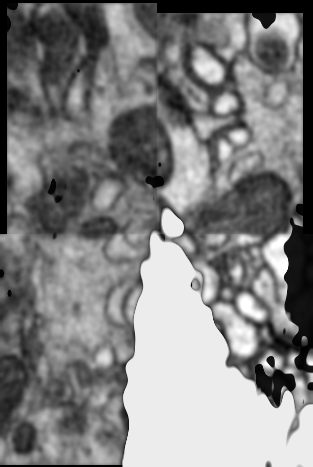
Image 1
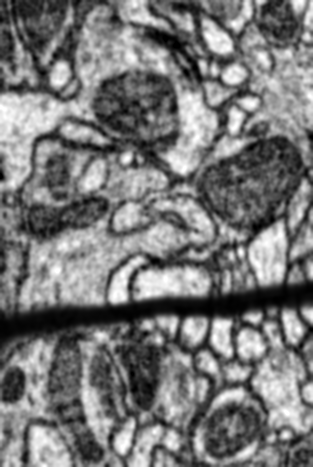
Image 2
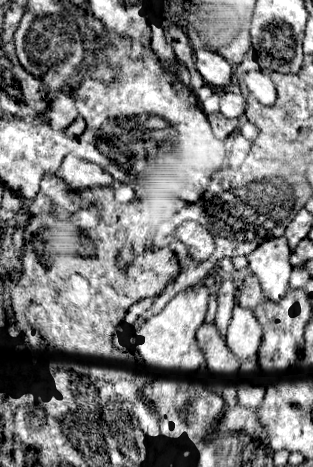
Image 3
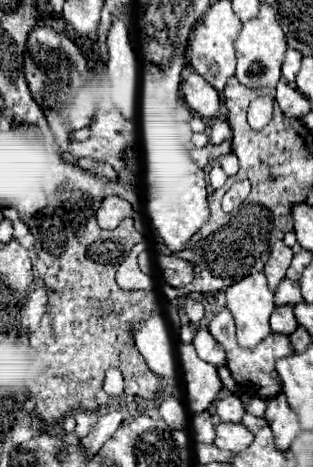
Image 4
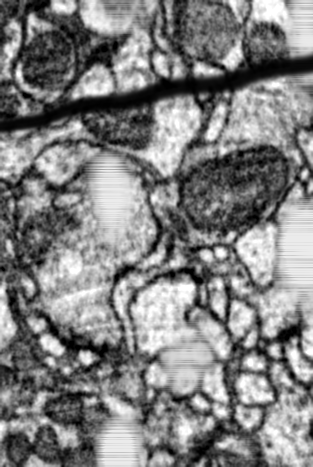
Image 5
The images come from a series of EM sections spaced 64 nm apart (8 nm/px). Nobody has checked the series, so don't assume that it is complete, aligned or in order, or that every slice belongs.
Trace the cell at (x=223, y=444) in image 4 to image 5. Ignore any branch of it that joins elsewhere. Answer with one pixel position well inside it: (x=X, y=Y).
(x=253, y=389)

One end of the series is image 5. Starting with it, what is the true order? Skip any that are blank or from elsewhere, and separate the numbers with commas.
5, 3, 2, 1, 4

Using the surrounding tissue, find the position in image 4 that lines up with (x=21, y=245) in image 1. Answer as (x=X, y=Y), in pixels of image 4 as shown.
(x=22, y=275)

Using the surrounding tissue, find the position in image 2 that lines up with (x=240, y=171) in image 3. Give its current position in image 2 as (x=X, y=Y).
(x=236, y=139)

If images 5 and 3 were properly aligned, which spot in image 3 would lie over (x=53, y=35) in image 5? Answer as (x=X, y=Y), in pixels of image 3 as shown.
(x=57, y=12)

